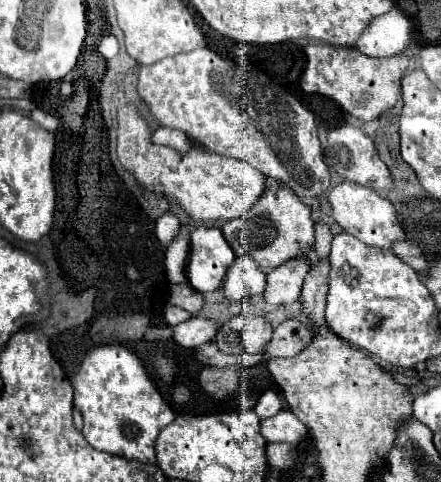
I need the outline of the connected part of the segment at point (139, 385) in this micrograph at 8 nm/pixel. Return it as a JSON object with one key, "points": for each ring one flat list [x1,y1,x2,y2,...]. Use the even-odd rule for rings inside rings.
{"points":[[120,344,94,346,92,350,86,352,78,374,72,376,72,388,74,388,74,408,78,408,84,418,82,434,92,448,114,456,124,456,128,460,138,460,140,464,156,464,154,442,160,430,170,422,174,422,174,412,162,398,156,382,152,380,144,362,136,354,132,354,128,348]]}

